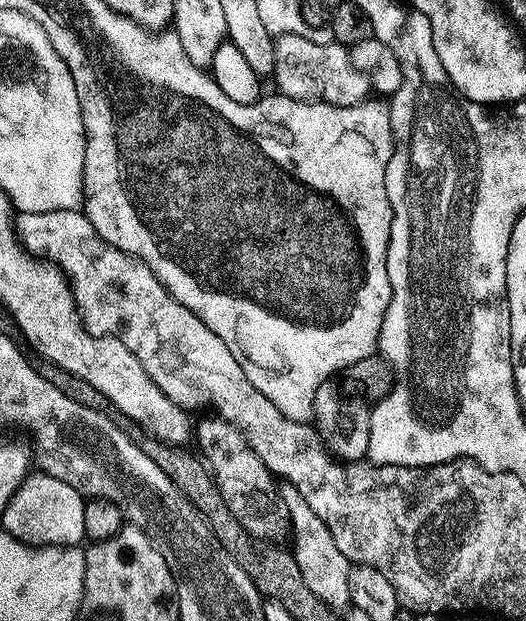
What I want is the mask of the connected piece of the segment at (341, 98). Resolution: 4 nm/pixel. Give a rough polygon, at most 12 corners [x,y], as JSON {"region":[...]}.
{"region":[[282,33],[273,77],[296,101],[351,107],[370,96],[349,50]]}

